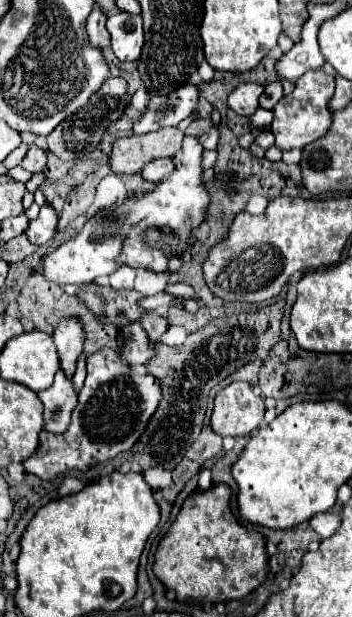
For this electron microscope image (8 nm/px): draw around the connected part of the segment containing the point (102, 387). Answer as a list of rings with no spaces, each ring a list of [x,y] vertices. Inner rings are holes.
[[[101,348],[101,350],[93,352],[87,358],[87,378],[85,378],[85,384],[79,392],[79,404],[73,410],[73,418],[71,418],[71,424],[69,424],[67,432],[53,434],[53,432],[43,430],[41,436],[39,436],[41,442],[39,442],[37,452],[33,454],[33,458],[23,462],[25,470],[33,472],[41,480],[53,480],[53,478],[57,478],[59,474],[63,474],[67,470],[85,472],[85,470],[89,470],[91,466],[95,466],[99,462],[111,460],[117,454],[127,452],[141,438],[141,434],[145,432],[153,412],[157,410],[157,406],[161,402],[161,396],[163,396],[161,394],[161,382],[151,374],[143,374],[143,376],[133,374],[131,366],[121,358],[119,352],[115,352],[111,348]]]

